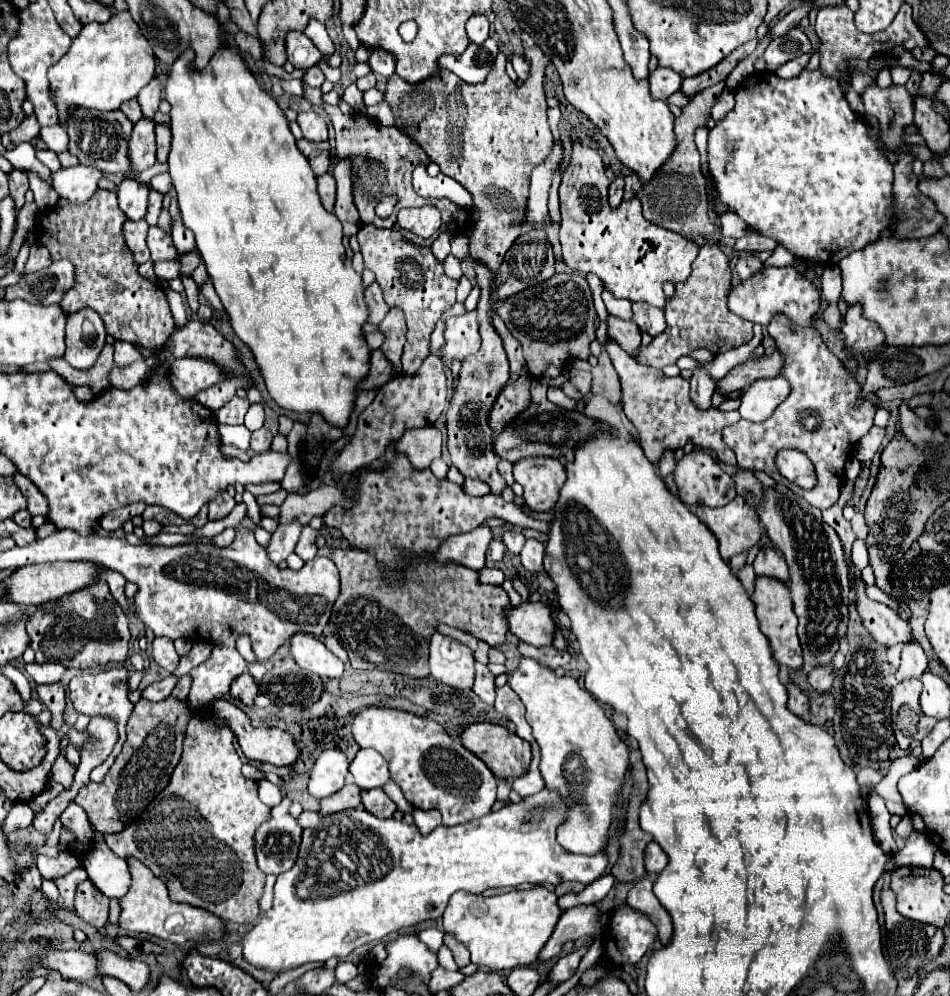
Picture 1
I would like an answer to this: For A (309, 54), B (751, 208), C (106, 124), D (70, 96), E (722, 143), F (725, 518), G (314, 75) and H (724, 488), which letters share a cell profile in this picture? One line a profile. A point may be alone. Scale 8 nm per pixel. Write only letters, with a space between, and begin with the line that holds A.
A
B E
C
D
F
G
H

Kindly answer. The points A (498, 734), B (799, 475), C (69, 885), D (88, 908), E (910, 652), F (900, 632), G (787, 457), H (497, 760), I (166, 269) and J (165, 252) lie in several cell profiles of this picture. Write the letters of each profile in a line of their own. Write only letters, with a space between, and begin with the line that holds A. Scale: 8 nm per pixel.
A H
B G
C
D
E
F
I
J

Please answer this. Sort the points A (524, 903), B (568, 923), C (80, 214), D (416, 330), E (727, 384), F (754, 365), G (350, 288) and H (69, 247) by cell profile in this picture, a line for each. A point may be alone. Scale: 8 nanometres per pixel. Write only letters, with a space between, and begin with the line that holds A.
A
B
C H
D
E F
G

